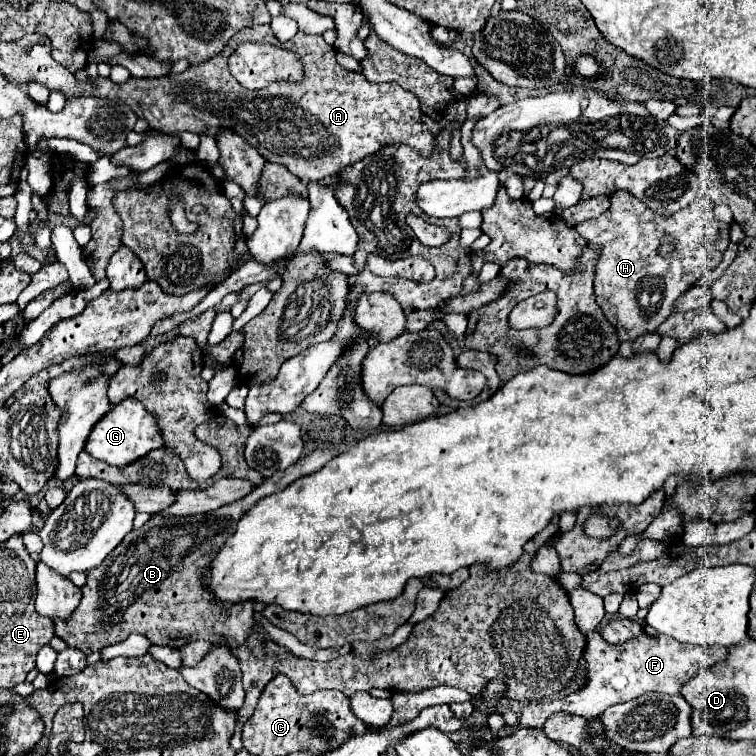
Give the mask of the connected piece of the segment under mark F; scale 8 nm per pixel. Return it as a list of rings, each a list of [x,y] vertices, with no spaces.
[[[577,587],[569,593],[569,601],[575,609],[575,623],[587,637],[585,647],[585,661],[587,661],[587,683],[569,693],[567,697],[545,701],[545,703],[529,703],[523,709],[523,715],[519,719],[519,727],[539,727],[543,729],[545,719],[551,713],[565,711],[573,715],[581,715],[585,719],[593,715],[601,715],[601,711],[609,709],[615,703],[623,703],[635,697],[641,697],[645,693],[667,693],[667,695],[679,695],[681,687],[697,675],[697,671],[703,671],[719,661],[725,661],[725,655],[729,647],[701,647],[701,645],[687,645],[679,643],[673,637],[661,635],[659,631],[653,631],[653,627],[645,625],[643,633],[627,641],[621,647],[613,647],[603,641],[603,637],[596,632],[596,627],[605,615],[603,597],[585,591],[583,587]]]

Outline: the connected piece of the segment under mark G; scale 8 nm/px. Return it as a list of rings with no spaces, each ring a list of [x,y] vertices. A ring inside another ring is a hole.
[[[127,397],[121,403],[111,405],[111,409],[99,419],[99,423],[95,423],[85,443],[85,451],[91,457],[105,461],[109,465],[115,465],[115,467],[129,465],[157,447],[163,447],[163,439],[155,425],[155,419],[151,413],[145,411],[145,407],[135,397]]]

